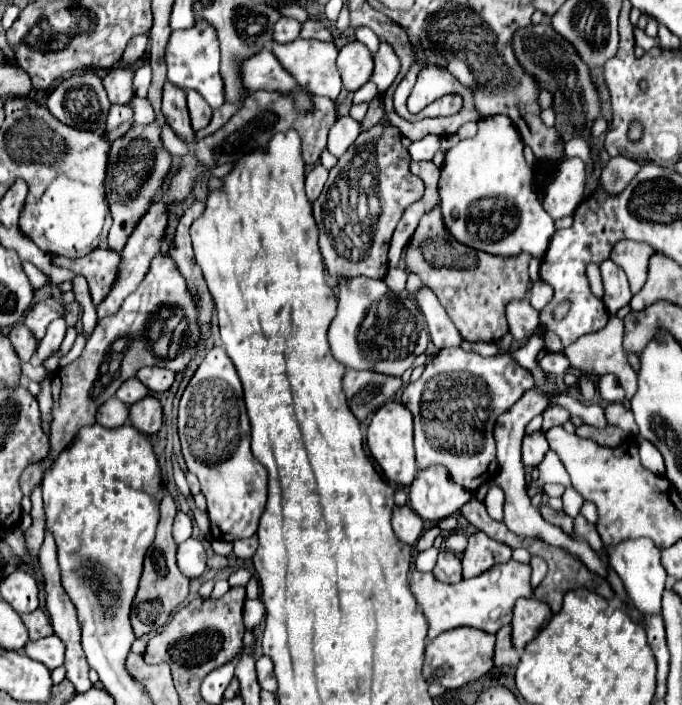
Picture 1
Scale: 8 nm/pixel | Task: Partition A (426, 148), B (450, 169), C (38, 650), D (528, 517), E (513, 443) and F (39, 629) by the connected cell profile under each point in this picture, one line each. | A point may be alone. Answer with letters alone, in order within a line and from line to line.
A
B
C
D E
F

